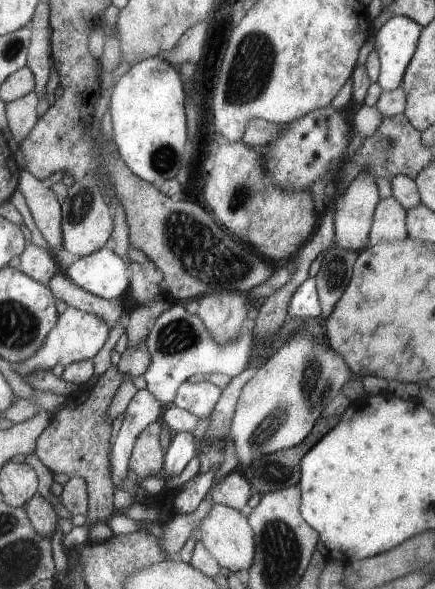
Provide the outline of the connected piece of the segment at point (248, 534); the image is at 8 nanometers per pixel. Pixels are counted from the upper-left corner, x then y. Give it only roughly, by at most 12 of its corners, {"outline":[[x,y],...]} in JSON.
{"outline":[[214,503],[197,531],[231,573],[251,568],[257,541],[239,510]]}

